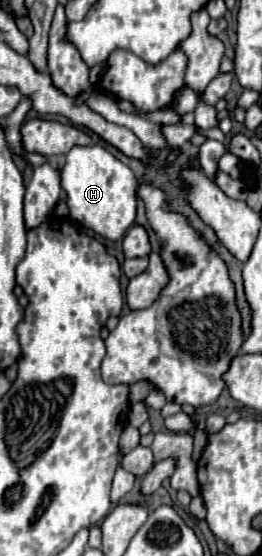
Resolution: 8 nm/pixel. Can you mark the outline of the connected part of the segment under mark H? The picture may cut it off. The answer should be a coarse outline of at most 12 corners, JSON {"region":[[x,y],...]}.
{"region":[[100,145],[60,171],[70,219],[104,239],[136,217],[136,177]]}

